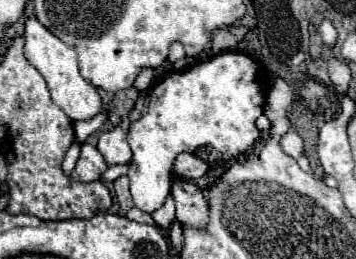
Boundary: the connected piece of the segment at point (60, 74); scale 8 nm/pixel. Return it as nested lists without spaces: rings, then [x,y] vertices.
[[[29,18],[25,24],[25,58],[41,72],[41,76],[45,78],[49,92],[51,92],[51,100],[73,120],[91,120],[93,116],[97,116],[103,108],[101,104],[101,96],[97,92],[95,86],[91,86],[77,68],[77,52],[73,46],[63,44],[57,36],[53,36],[37,18]]]

